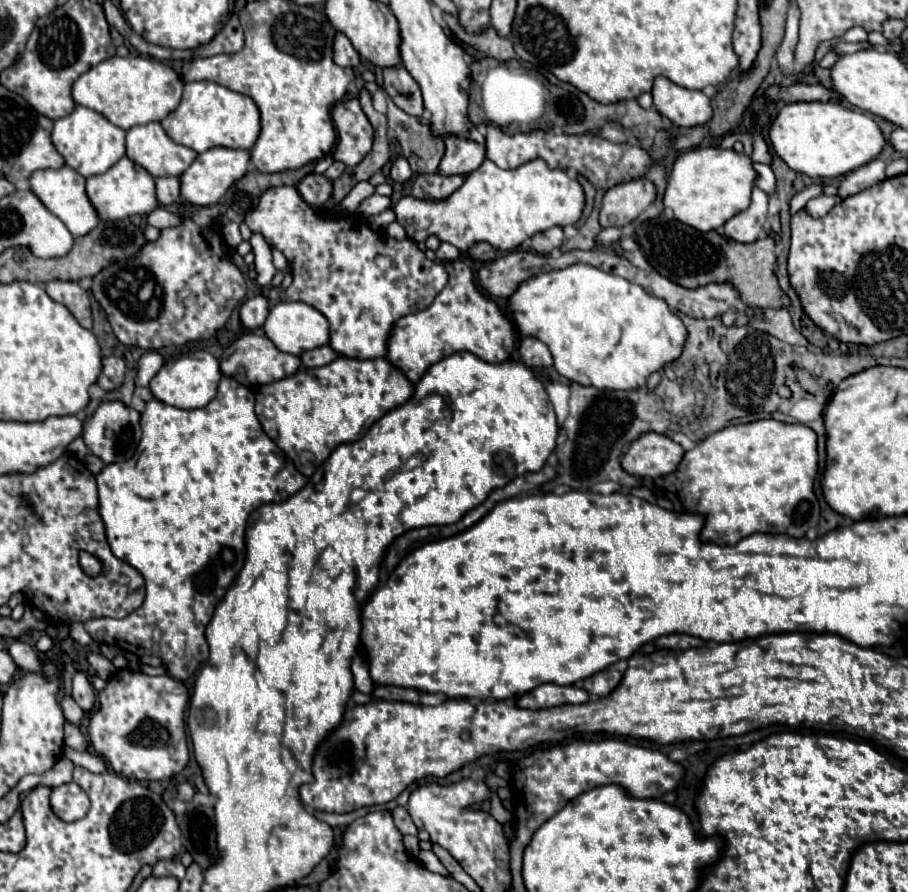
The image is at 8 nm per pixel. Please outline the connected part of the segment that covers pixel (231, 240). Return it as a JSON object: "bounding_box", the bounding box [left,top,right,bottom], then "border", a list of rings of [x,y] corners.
{"bounding_box":[222,222,243,249],"border":[[[234,222],[225,224],[222,228],[222,238],[227,245],[235,249],[243,241],[239,225]]]}

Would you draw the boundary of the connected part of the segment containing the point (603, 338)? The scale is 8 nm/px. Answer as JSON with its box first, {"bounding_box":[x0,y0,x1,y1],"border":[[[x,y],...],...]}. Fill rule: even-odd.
{"bounding_box":[508,264,688,388],"border":[[[572,264],[522,282],[508,308],[520,336],[542,340],[552,352],[558,374],[582,386],[642,388],[650,374],[680,358],[688,338],[686,326],[664,300],[588,264]]]}

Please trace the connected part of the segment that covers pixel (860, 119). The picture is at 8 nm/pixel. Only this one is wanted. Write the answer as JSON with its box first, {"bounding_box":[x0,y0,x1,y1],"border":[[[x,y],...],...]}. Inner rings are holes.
{"bounding_box":[770,102,886,178],"border":[[[794,102],[784,106],[772,122],[770,142],[776,154],[796,172],[806,174],[810,178],[836,178],[846,176],[848,172],[868,164],[878,158],[886,146],[886,138],[874,118],[862,110],[850,110],[836,102]]]}

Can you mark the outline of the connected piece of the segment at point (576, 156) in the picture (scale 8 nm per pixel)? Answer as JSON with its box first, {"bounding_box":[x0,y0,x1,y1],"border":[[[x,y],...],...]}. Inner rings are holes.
{"bounding_box":[486,126,652,188],"border":[[[486,126],[486,156],[500,168],[516,168],[524,162],[542,158],[550,168],[574,168],[578,174],[586,176],[596,188],[612,188],[616,184],[642,178],[644,172],[652,166],[652,158],[640,146],[630,144],[612,144],[594,134],[568,136],[554,134],[544,130],[534,130],[528,134],[506,134],[498,126]]]}

